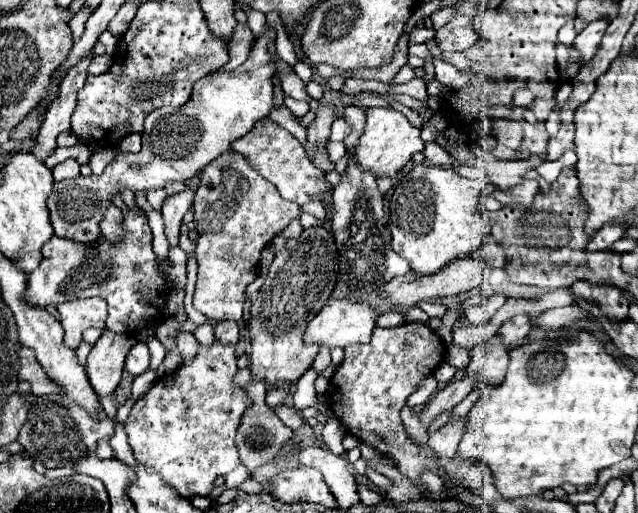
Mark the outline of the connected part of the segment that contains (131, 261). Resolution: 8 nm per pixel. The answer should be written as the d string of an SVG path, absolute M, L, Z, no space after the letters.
M122 208L122 228L124 236L118 242L100 236L94 244L82 244L52 236L42 246L42 262L28 276L28 288L22 298L44 308L74 298L100 296L108 302L108 330L112 332L136 334L136 328L144 328L144 324L158 324L170 294L168 270L172 264L168 258L158 262L152 250L148 214L142 208Z

